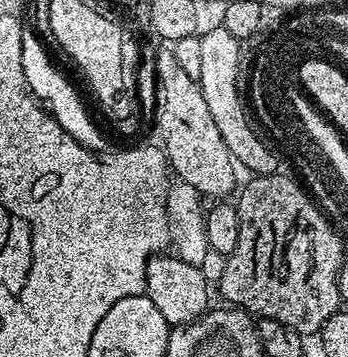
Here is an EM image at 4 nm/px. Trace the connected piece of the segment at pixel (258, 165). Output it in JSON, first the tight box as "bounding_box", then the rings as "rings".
{"bounding_box":[197,25,279,176],"rings":[[[215,25],[211,31],[205,31],[203,30],[200,35],[203,68],[200,69],[197,81],[204,93],[208,110],[212,112],[212,118],[220,128],[220,137],[224,137],[224,145],[228,145],[228,149],[233,153],[235,164],[242,166],[243,163],[248,170],[254,171],[250,173],[255,176],[273,175],[279,170],[278,159],[274,156],[273,149],[254,132],[254,127],[246,116],[246,107],[242,104],[242,91],[238,88],[238,74],[242,71],[243,44],[221,25]]]}

